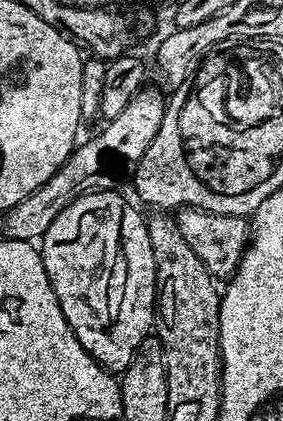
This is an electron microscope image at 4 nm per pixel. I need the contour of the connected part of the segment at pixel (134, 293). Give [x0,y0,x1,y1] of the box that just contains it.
[40,188,158,372]

